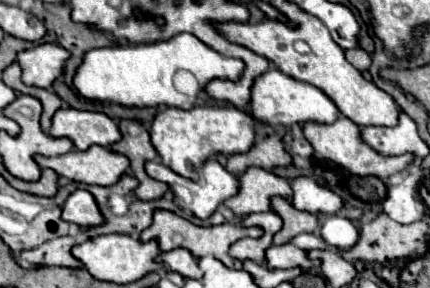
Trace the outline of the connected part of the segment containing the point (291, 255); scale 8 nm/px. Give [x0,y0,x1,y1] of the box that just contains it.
[266,242,312,270]

